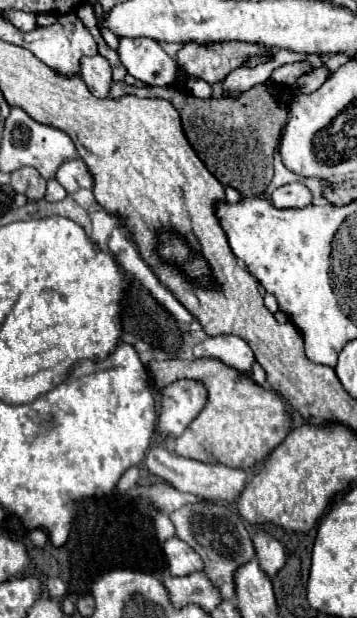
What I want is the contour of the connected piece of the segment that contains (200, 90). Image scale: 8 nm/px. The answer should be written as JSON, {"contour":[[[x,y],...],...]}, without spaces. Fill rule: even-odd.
{"contour":[[[188,78],[186,86],[196,98],[212,98],[212,86],[200,78]]]}

